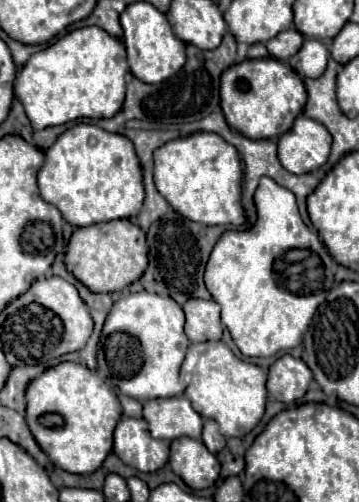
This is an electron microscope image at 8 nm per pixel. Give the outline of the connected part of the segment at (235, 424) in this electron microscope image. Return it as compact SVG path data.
M223 341L189 345L181 373L189 375L185 397L203 419L213 419L225 437L243 437L261 421L267 403L267 371L237 359Z

